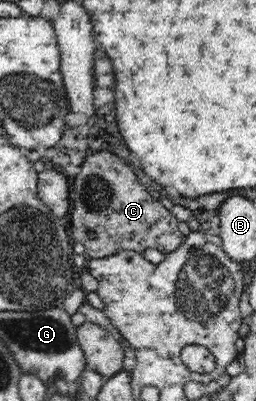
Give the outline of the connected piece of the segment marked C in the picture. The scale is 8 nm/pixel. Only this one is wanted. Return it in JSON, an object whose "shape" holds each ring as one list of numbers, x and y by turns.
{"shape":[[108,150,92,151,86,155,80,173,70,183,70,202,74,207,70,212,68,229,72,241,85,246,88,259,104,258,124,250,143,255,150,248,168,254,182,244,185,236,178,227,176,216,144,188,136,176,134,165,124,158]]}

